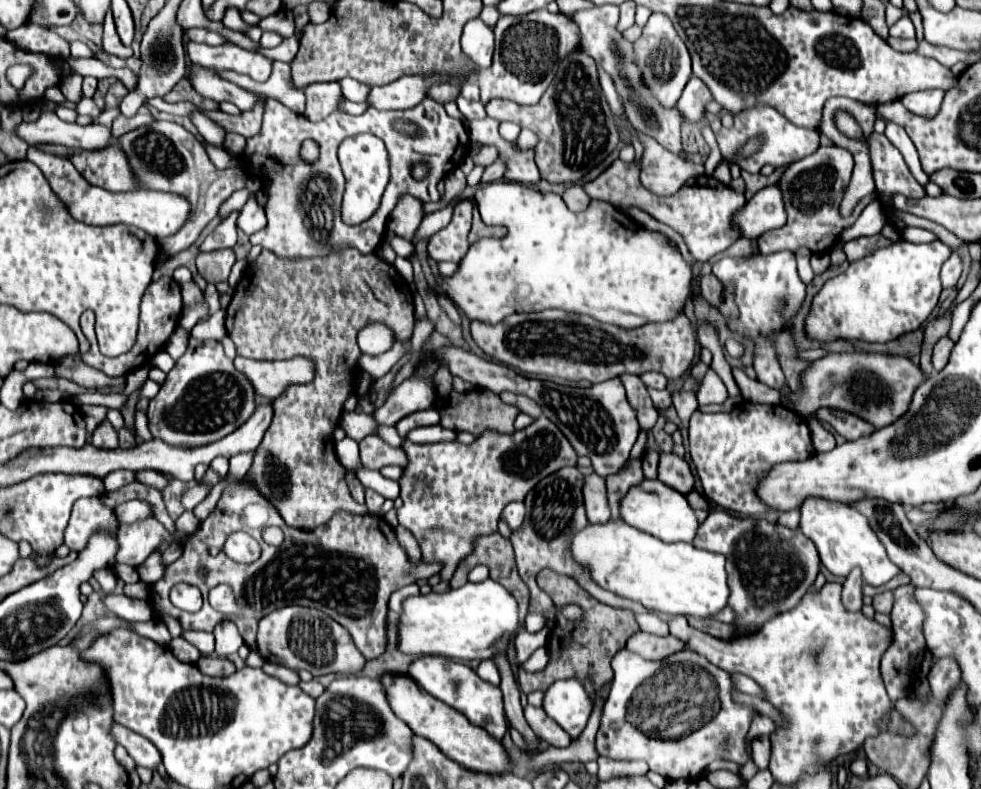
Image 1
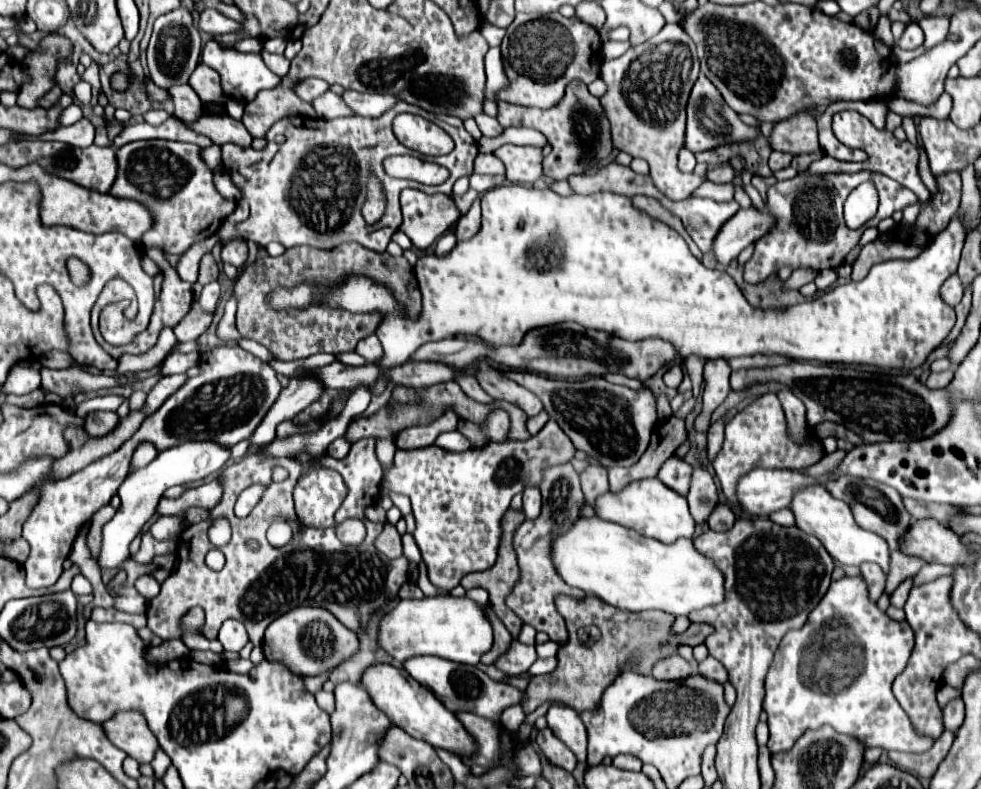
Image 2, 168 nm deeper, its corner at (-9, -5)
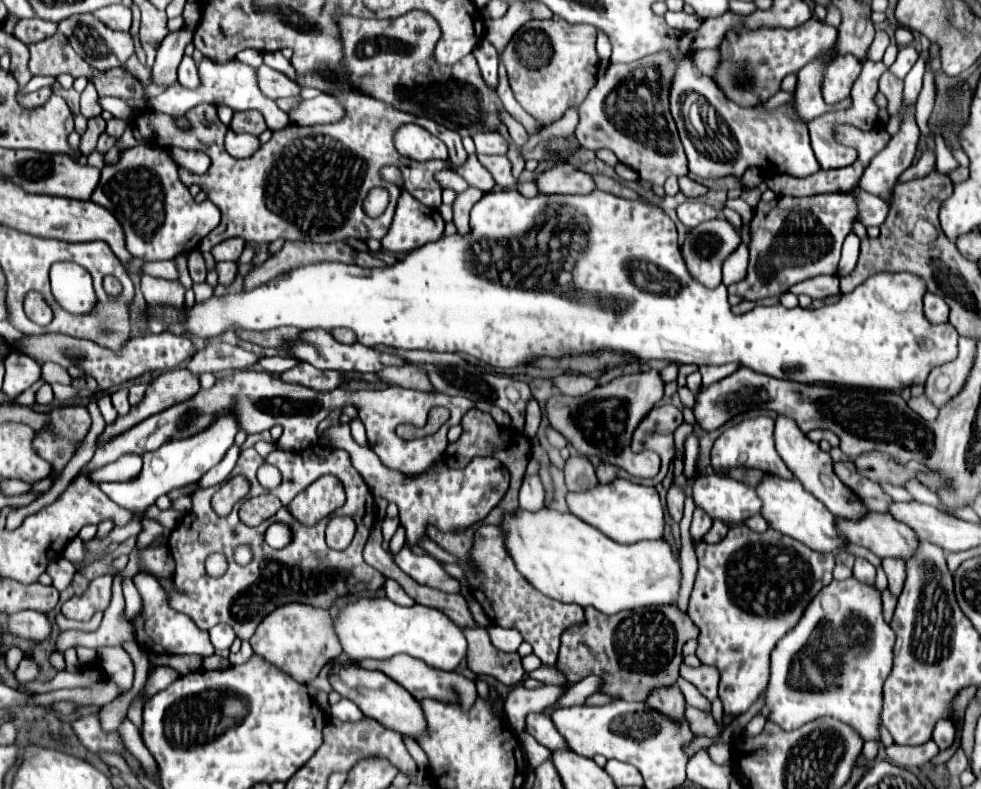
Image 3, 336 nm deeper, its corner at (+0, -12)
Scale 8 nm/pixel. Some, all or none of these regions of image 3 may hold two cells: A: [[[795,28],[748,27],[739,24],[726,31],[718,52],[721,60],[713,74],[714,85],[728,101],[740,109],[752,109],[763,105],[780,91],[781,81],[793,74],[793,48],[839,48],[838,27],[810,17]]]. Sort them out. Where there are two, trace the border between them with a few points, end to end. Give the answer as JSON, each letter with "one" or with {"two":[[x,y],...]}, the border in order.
{"A":"one"}

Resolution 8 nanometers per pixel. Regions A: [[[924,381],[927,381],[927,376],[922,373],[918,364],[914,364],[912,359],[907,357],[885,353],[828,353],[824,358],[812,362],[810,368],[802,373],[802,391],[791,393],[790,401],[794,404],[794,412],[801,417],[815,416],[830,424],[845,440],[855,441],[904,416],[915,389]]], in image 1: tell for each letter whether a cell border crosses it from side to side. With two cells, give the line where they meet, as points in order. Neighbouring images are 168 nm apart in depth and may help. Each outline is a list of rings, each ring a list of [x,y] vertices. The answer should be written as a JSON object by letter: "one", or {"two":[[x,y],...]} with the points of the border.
{"A":{"two":[[815,415],[814,413],[822,406],[843,409],[862,417],[876,428]]}}

